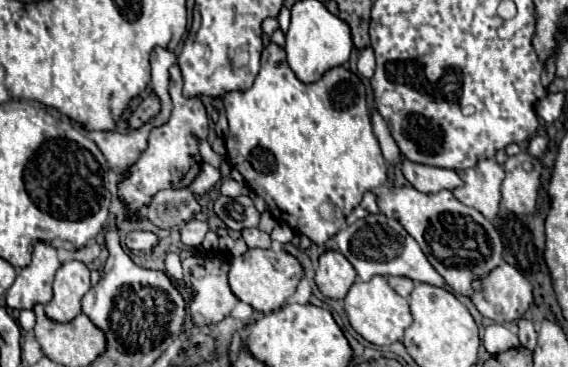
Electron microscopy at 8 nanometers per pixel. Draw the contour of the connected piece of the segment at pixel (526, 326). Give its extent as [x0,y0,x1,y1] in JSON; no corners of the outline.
[519,319,537,349]

